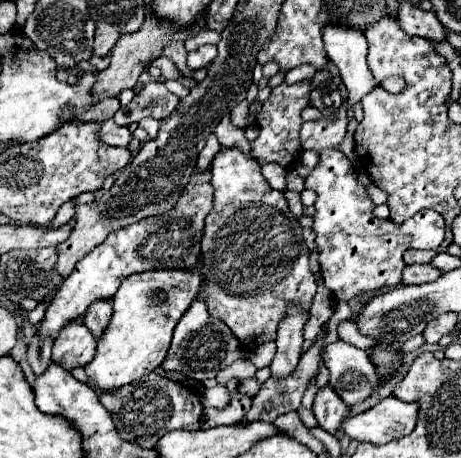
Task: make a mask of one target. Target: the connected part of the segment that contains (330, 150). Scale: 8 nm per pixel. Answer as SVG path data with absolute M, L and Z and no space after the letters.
M347 102L341 106L339 116L305 122L301 128L301 144L303 150L317 150L321 154L317 168L305 178L305 188L317 192L313 230L317 234L315 242L319 250L319 264L323 268L323 280L337 300L349 302L349 298L397 286L405 268L403 252L407 248L437 248L443 242L445 222L443 216L433 210L421 210L401 226L395 226L390 219L375 218L375 204L367 194L367 186L359 182L353 164L339 150L335 150L345 138L345 132Z

